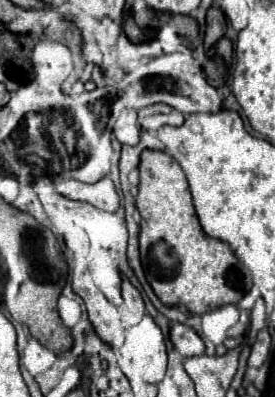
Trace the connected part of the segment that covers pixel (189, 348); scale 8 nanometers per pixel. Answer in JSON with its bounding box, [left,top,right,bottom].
[169,323,205,357]

